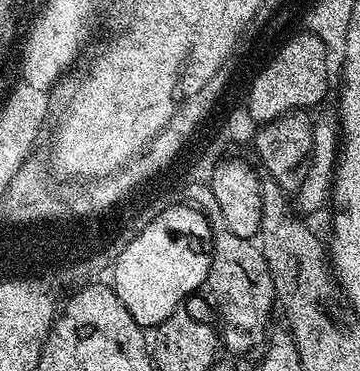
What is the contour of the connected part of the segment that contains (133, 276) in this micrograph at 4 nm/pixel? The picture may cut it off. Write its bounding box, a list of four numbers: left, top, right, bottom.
[113,202,213,329]

